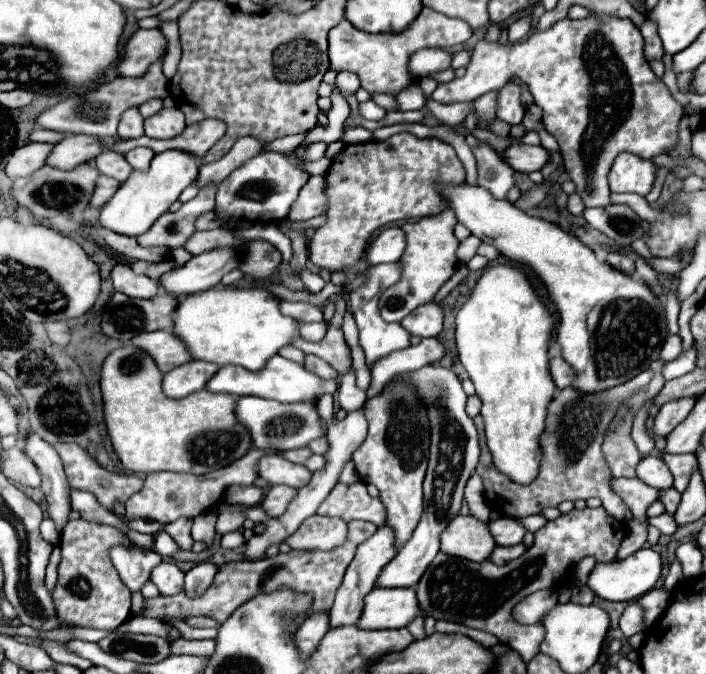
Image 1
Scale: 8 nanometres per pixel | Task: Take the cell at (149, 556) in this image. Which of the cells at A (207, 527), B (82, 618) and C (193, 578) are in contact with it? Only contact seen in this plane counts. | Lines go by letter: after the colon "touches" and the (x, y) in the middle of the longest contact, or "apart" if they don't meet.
A: apart
B: touches (115, 567)
C: apart

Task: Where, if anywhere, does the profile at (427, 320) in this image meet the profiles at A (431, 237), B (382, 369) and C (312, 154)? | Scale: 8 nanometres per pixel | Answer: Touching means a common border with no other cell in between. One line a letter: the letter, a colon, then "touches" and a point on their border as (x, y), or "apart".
A: touches (414, 309)
B: touches (429, 337)
C: apart

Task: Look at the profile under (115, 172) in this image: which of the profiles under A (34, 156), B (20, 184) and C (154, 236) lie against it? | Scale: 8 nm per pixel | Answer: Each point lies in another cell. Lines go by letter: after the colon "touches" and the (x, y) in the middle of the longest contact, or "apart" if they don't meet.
A: apart
B: touches (97, 167)
C: apart

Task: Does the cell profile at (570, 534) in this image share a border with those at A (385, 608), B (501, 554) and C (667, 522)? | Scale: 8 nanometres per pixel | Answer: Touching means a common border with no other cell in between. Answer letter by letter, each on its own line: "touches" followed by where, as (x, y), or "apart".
A: touches (417, 601)
B: touches (509, 561)
C: apart

